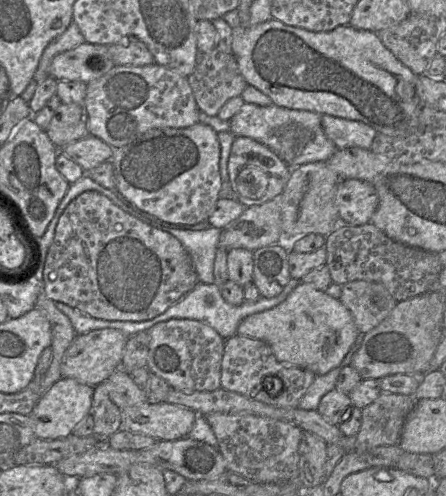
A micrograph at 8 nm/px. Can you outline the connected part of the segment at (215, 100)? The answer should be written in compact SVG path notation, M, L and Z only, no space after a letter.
M214 48L204 54L187 77L200 111L216 116L231 98L240 96L248 85L233 53Z

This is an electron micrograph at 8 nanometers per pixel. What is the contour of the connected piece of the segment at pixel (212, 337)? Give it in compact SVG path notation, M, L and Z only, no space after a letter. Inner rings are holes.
M171 319L148 329L150 335L147 370L164 379L172 388L191 393L214 391L221 387L221 362L225 340L210 326L197 320Z

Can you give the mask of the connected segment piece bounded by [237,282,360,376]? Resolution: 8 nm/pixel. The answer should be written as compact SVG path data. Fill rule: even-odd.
M300 282L277 306L244 318L237 335L266 342L276 359L321 376L339 366L360 335L350 311L340 302L311 285Z

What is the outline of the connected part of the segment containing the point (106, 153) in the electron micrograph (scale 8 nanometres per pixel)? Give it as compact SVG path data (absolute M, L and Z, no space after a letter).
M91 135L58 149L85 172L110 160L114 151L111 146Z

